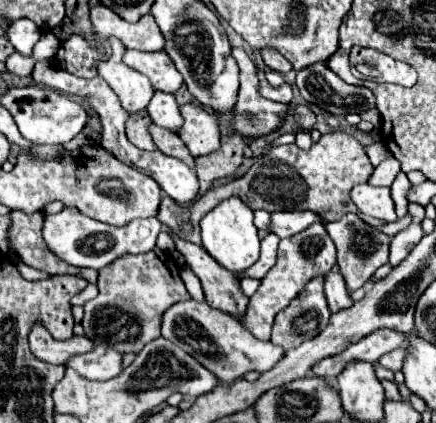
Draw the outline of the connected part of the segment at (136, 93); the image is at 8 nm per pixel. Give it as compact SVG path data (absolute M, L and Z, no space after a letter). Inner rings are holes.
M111 36L107 38L107 42L111 46L111 56L97 64L97 74L113 88L113 92L119 96L123 108L129 114L145 110L153 96L153 86L149 84L149 78L129 68L121 60L125 52L125 46L121 44L121 40Z

